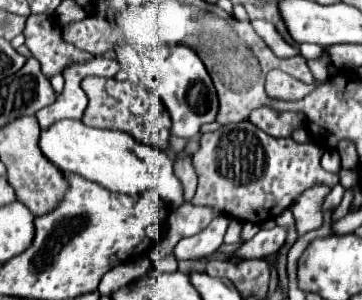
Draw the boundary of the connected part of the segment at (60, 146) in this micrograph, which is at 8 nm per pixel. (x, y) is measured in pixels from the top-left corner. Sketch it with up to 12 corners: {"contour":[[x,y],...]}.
{"contour":[[63,119],[43,155],[113,193],[157,189],[172,209],[174,160],[123,131]]}

